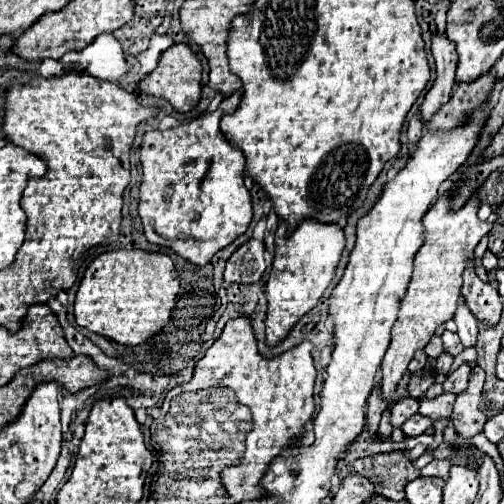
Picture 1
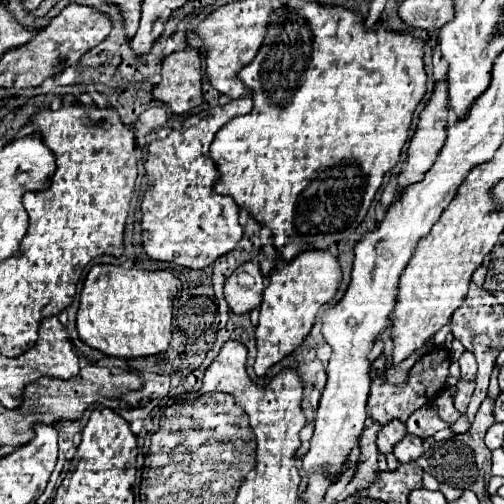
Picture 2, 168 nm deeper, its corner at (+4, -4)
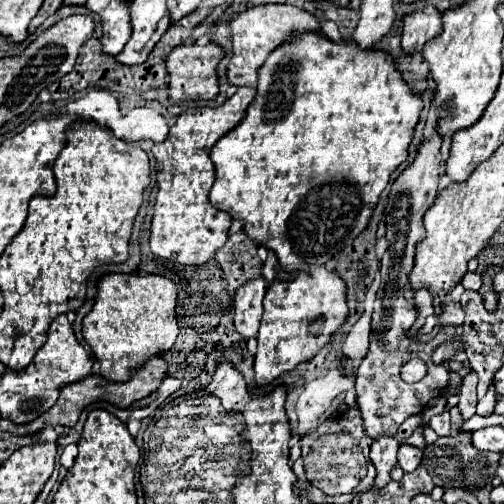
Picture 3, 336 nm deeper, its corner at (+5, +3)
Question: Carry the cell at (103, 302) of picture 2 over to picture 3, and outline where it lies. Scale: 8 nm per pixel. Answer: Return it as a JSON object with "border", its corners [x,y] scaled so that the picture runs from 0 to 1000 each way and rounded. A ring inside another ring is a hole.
{"border":[[[214,542],[198,550],[183,617],[163,637],[163,665],[202,724],[198,728],[202,748],[210,748],[214,756],[250,756],[258,748],[258,736],[274,732],[286,716],[341,692],[353,665],[353,641],[349,641],[349,621],[345,621],[349,589],[353,589],[349,562],[325,546]]]}

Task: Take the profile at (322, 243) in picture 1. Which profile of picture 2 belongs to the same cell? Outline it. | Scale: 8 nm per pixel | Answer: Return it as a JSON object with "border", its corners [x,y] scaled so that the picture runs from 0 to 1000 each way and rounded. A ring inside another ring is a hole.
{"border":[[[613,496],[597,500],[573,524],[550,516],[550,536],[538,544],[538,560],[522,579],[522,599],[514,615],[514,647],[506,655],[510,671],[510,714],[506,714],[506,742],[514,750],[530,746],[530,734],[573,706],[617,659],[629,619],[641,603],[661,595],[673,575],[677,560],[677,532],[669,512],[645,496]]]}

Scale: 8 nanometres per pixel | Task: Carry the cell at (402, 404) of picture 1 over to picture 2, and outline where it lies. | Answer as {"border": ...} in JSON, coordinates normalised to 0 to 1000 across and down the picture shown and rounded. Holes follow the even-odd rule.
{"border":[[[776,833],[772,841],[764,841],[752,857],[752,869],[748,869],[748,889],[756,901],[772,901],[780,897],[784,881],[808,861],[804,853],[804,841],[792,837],[792,833]]]}

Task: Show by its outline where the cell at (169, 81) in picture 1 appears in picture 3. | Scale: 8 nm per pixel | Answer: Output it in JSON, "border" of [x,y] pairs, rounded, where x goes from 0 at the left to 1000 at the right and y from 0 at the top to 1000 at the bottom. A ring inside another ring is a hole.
{"border":[[[413,85],[405,93],[397,89],[353,89],[337,101],[329,117],[329,137],[337,149],[333,181],[337,181],[337,204],[357,204],[369,196],[425,196],[433,188],[433,157],[429,157],[429,129],[440,117],[444,101]]]}

